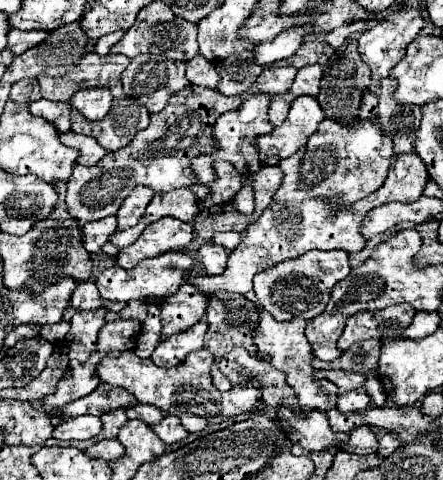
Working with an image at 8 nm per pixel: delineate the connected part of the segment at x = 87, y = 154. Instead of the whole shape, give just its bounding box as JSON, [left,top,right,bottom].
[60,131,108,167]

